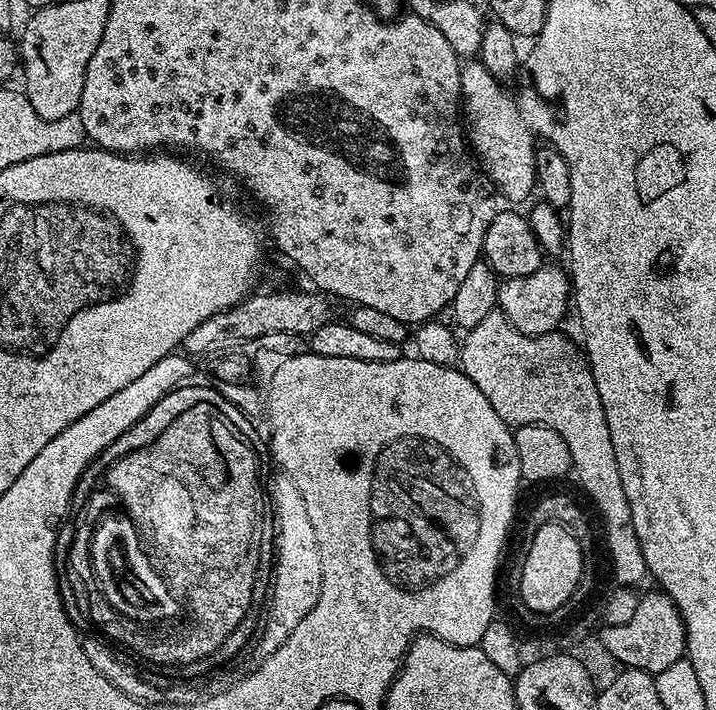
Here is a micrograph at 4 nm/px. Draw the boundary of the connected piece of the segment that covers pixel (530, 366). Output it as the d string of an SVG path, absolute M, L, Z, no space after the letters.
M497 310L486 314L486 318L482 318L482 322L478 322L478 326L469 328L463 333L458 364L462 371L468 375L470 382L474 382L474 386L478 386L478 390L482 390L482 394L486 394L490 406L494 406L494 410L498 410L498 418L502 418L510 426L541 424L562 434L562 442L566 442L566 446L570 446L574 476L580 479L585 494L596 503L597 510L604 515L604 540L608 543L608 556L612 559L612 572L616 575L617 582L620 584L640 584L648 576L648 567L646 566L646 558L642 558L642 546L638 542L638 534L634 534L634 518L630 514L630 502L626 502L626 490L622 490L622 478L618 474L618 458L614 454L614 442L610 442L610 426L606 422L606 410L602 410L602 398L598 398L598 386L594 386L594 374L588 369L588 361L583 351L577 345L575 348L566 337L560 335L559 331L555 331L547 332L541 336L527 336L514 328L512 323Z

